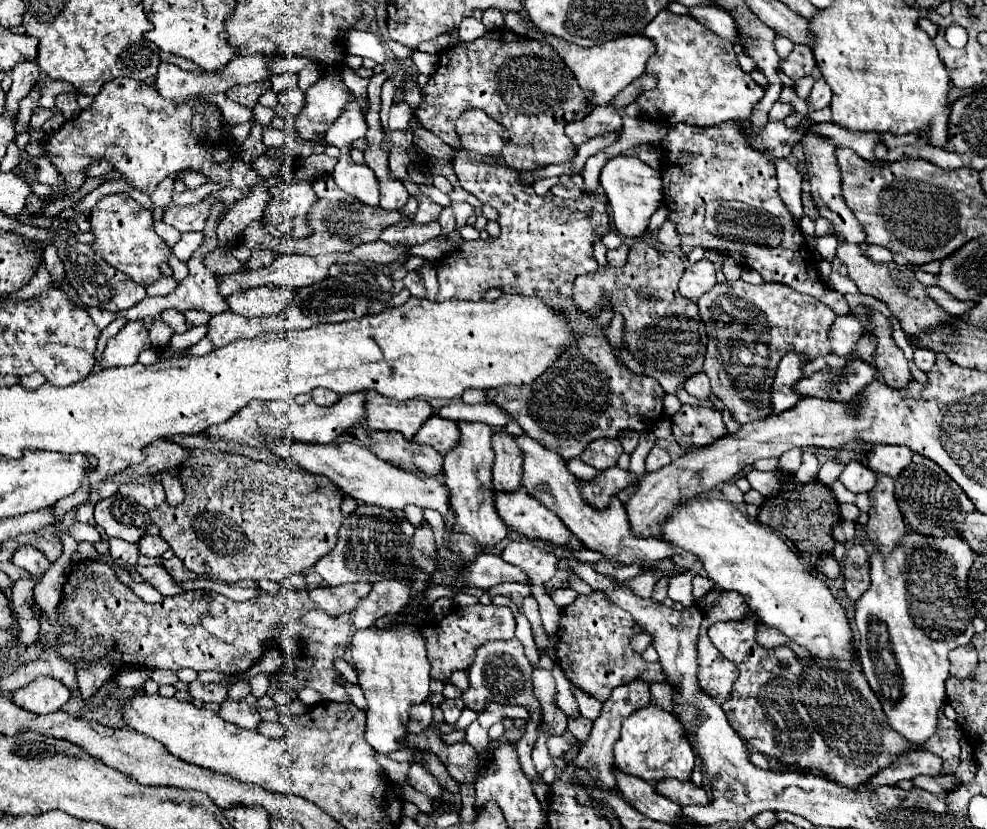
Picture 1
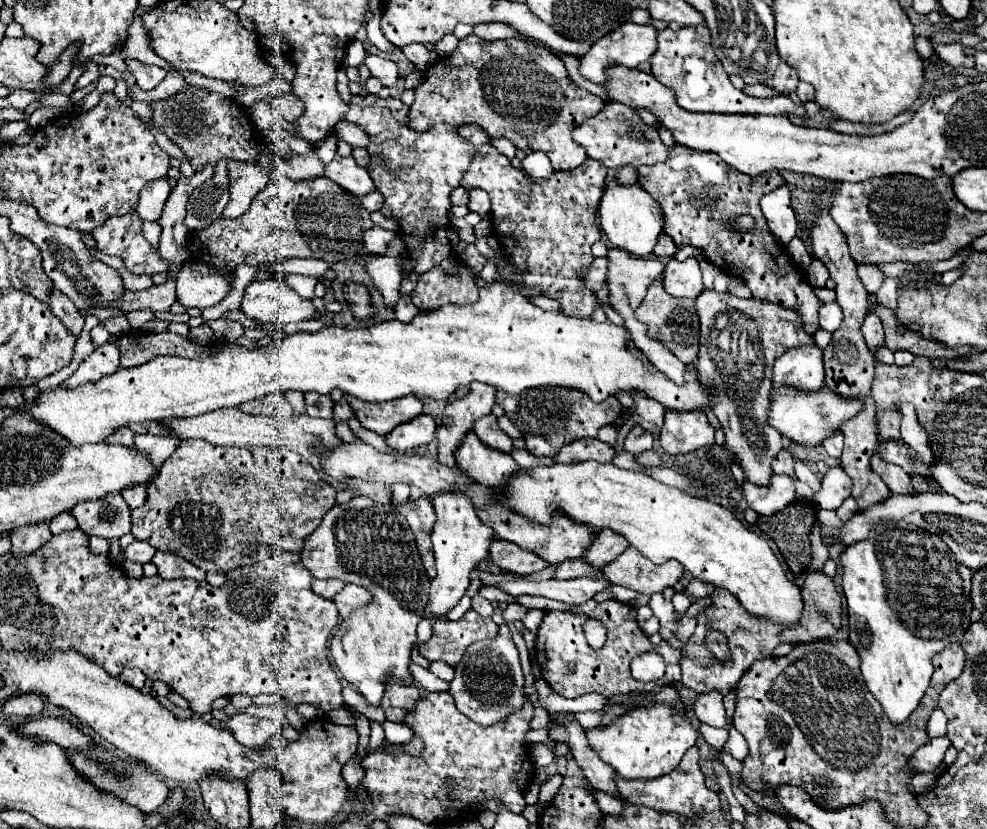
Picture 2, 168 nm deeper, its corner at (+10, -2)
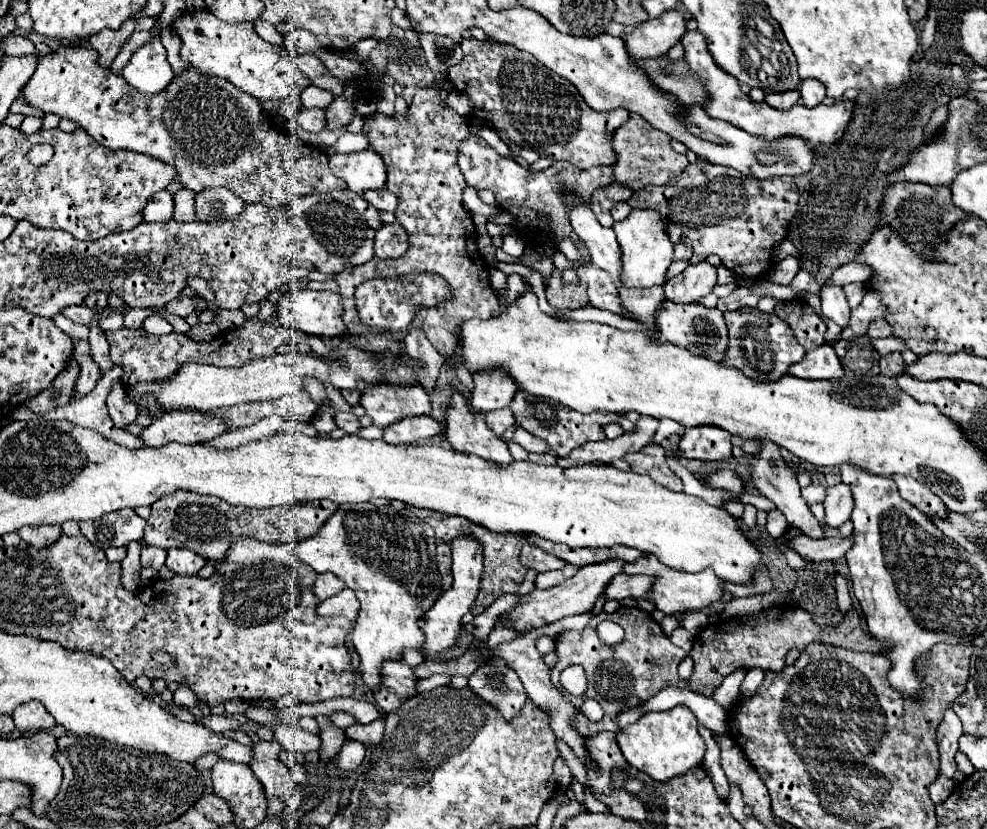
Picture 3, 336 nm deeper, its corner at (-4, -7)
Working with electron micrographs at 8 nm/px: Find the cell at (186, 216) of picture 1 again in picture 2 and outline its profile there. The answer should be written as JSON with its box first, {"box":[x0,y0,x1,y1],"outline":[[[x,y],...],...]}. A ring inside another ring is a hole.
{"box":[184,158,228,232],"outline":[[[223,158],[216,164],[214,176],[198,186],[187,203],[184,224],[190,232],[202,230],[206,224],[212,224],[220,218],[228,202],[228,160]]]}

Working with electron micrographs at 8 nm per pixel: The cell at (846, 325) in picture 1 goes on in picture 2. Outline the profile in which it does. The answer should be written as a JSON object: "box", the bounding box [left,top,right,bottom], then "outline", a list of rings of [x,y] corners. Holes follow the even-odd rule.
{"box":[820,302,844,332],"outline":[[[828,302],[828,304],[822,304],[822,310],[820,310],[820,328],[826,330],[826,332],[836,332],[840,328],[844,320],[844,314],[842,314],[842,308],[836,304],[836,302]]]}

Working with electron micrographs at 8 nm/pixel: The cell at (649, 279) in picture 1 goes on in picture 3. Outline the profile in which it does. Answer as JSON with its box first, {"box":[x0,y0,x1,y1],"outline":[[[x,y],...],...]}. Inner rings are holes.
{"box":[658,301,728,361],"outline":[[[664,301],[664,309],[658,311],[658,329],[662,341],[676,343],[678,347],[688,347],[690,351],[696,351],[696,355],[704,355],[708,359],[724,361],[726,349],[728,349],[728,329],[724,323],[724,315],[718,309],[706,309],[698,303],[694,305],[678,305]]]}

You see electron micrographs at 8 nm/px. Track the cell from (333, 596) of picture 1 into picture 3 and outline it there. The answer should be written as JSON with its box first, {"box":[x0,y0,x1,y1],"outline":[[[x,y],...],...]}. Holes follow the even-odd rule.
{"box":[314,573,344,599],"outline":[[[320,573],[316,577],[316,583],[314,583],[314,595],[318,599],[328,599],[332,595],[336,595],[338,591],[344,589],[344,583],[340,583],[340,579],[336,579],[336,575],[332,573]]]}

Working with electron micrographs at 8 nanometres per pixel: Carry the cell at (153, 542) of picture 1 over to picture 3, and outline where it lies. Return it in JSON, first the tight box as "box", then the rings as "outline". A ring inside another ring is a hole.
{"box":[140,545,166,569],"outline":[[[144,545],[142,547],[142,559],[140,563],[150,563],[154,569],[160,569],[166,561],[166,551],[164,549],[158,549],[158,547],[150,547],[150,545]]]}

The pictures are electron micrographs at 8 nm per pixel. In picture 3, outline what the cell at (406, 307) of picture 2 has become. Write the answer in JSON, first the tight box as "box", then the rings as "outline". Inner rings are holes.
{"box":[406,329,444,393],"outline":[[[412,329],[406,335],[406,353],[412,361],[420,363],[420,369],[416,369],[420,385],[430,393],[436,387],[436,379],[440,373],[440,367],[444,363],[444,357],[434,349],[434,345],[428,341],[422,329]]]}

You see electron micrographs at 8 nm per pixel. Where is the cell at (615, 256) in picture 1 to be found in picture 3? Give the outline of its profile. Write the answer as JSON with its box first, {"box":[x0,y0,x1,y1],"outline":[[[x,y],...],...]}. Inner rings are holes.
{"box":[576,265,636,319],"outline":[[[582,265],[576,269],[578,277],[582,281],[586,281],[588,285],[588,301],[592,307],[596,309],[608,309],[616,315],[628,317],[628,319],[636,319],[636,315],[632,315],[630,311],[626,311],[618,299],[618,289],[612,283],[612,277],[608,275],[608,271],[596,267],[596,265]]]}

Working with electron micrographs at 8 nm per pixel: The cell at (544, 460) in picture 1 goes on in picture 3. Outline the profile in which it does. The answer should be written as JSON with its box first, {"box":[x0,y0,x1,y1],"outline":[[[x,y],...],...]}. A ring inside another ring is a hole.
{"box":[624,555,726,615],"outline":[[[646,555],[644,559],[638,559],[634,565],[624,565],[624,573],[630,573],[630,575],[632,573],[656,575],[656,587],[652,587],[654,599],[656,599],[656,609],[660,609],[666,615],[686,613],[686,611],[700,611],[700,609],[712,605],[714,601],[720,601],[726,593],[724,581],[718,579],[710,567],[700,571],[700,573],[686,573],[686,571],[680,571],[680,569],[664,567],[654,555]]]}

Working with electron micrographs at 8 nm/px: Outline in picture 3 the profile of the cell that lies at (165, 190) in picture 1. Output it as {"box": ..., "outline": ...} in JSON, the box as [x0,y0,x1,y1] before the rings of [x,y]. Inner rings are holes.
{"box":[142,191,174,223],"outline":[[[158,191],[152,195],[142,209],[142,217],[146,223],[156,223],[156,221],[168,221],[174,211],[174,199],[168,191]]]}

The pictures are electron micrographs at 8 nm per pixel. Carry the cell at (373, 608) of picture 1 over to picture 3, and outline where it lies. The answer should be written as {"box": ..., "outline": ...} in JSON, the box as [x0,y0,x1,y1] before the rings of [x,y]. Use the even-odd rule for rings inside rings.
{"box":[318,589,360,621],"outline":[[[344,589],[344,591],[332,595],[330,599],[322,601],[320,607],[318,607],[318,613],[320,613],[320,615],[328,615],[328,617],[344,615],[344,617],[348,617],[350,621],[354,621],[356,615],[358,615],[358,609],[360,609],[360,603],[358,603],[358,599],[356,599],[356,593]]]}

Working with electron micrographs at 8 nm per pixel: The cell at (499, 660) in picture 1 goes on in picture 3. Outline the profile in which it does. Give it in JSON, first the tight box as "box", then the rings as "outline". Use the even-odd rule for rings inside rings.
{"box":[468,659,526,719],"outline":[[[500,659],[480,665],[470,675],[468,687],[472,687],[486,703],[492,703],[506,719],[516,717],[526,699],[526,691],[518,675],[510,667],[504,667]]]}

